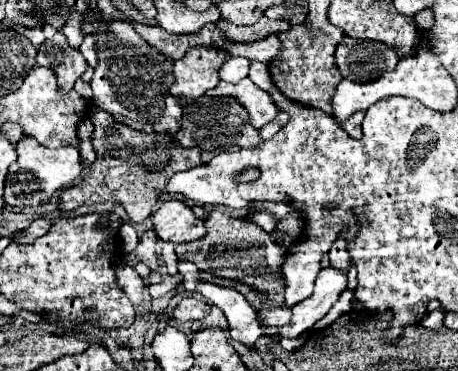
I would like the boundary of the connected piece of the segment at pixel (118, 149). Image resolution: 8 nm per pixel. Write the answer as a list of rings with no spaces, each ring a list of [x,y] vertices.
[[[94,109],[90,113],[94,123],[92,145],[96,151],[96,161],[88,169],[88,173],[76,185],[70,185],[60,195],[60,213],[74,211],[80,205],[88,203],[120,203],[132,223],[142,223],[158,201],[158,189],[162,189],[168,179],[178,171],[188,171],[200,165],[200,157],[196,149],[182,147],[168,133],[142,133],[130,129],[124,123],[118,123],[110,113],[102,109]]]

